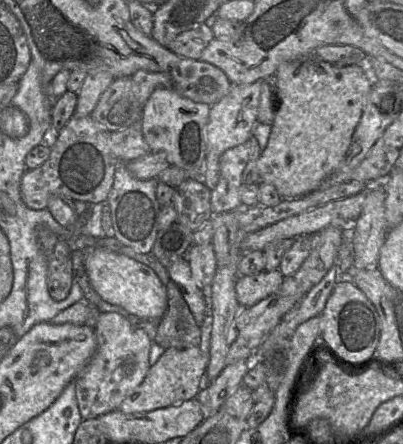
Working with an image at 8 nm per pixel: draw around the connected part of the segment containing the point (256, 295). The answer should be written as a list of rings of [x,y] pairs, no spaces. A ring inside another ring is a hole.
[[[279,269],[263,270],[256,275],[241,275],[236,281],[236,297],[242,308],[254,306],[276,292],[283,283],[284,276]]]

